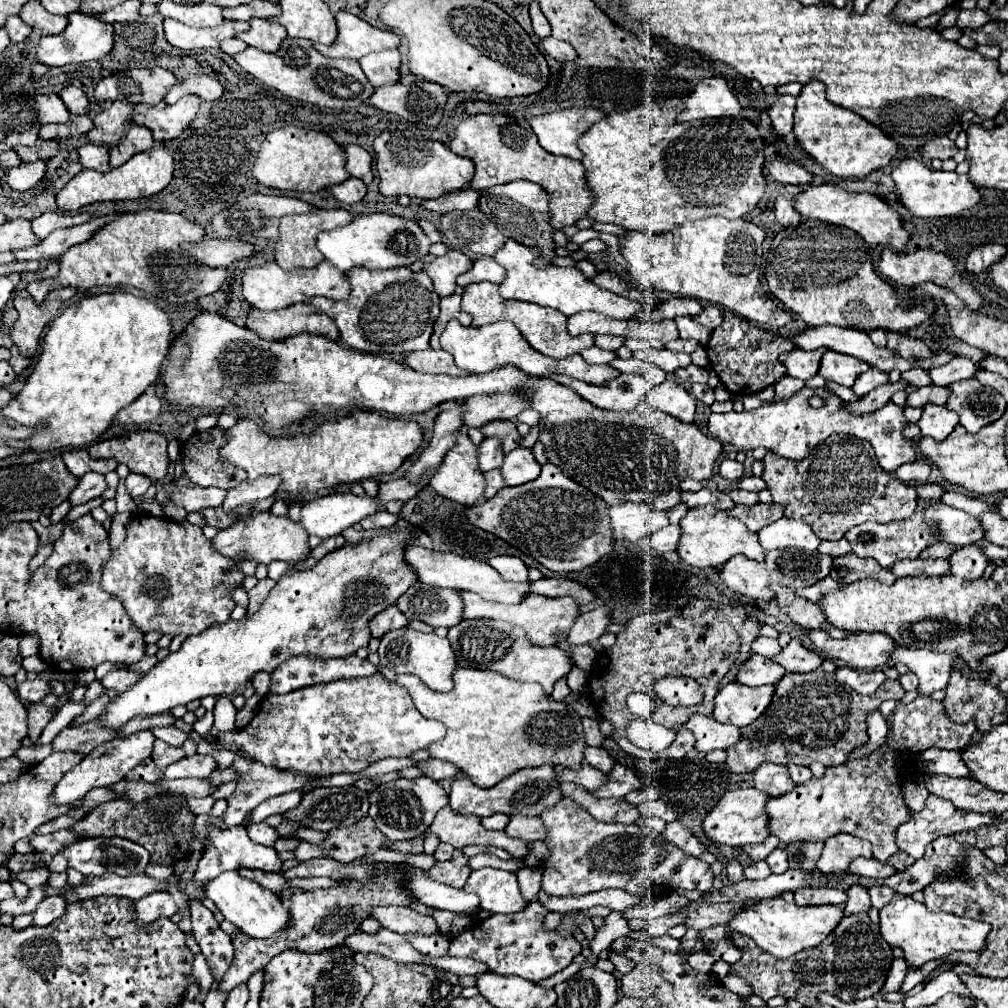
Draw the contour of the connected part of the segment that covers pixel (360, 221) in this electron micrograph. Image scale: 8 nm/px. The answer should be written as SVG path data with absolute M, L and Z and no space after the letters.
M384 212L356 216L350 224L342 228L334 228L330 232L318 234L318 250L322 252L324 260L328 260L334 268L342 272L348 272L350 268L356 266L364 266L370 270L410 266L412 262L428 254L430 244L432 242L414 220L394 216L394 214L384 214Z

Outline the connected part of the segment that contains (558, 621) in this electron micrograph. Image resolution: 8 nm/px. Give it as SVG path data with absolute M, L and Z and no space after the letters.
M460 592L462 602L464 602L464 620L472 618L494 618L494 620L504 620L514 626L520 626L526 630L526 638L530 638L532 644L538 646L554 646L566 640L570 626L574 624L578 616L578 604L574 604L572 598L544 598L538 594L526 594L522 602L518 604L498 604L498 602L488 602L482 600L478 594L472 592Z

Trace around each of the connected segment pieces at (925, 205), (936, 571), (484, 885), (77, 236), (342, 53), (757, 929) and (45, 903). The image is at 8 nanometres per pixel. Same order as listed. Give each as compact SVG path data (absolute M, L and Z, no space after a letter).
M904 158L894 170L892 180L896 182L900 202L920 218L944 218L944 216L956 216L958 212L972 208L980 202L980 194L976 186L968 180L968 176L958 176L956 172L944 172L944 170L932 170L924 162L916 158Z
M926 560L924 568L918 576L940 576L948 574L948 562L946 560Z
M480 868L470 874L464 888L466 888L466 892L478 894L480 908L488 910L492 914L520 912L526 906L526 900L520 894L514 872Z
M102 216L102 218L92 218L90 222L82 224L82 226L70 226L70 228L62 228L62 230L54 230L46 240L42 240L36 246L24 248L24 250L14 250L14 258L18 262L24 260L44 260L44 258L58 258L60 254L64 254L70 246L80 244L84 240L88 240L92 236L92 232L96 232L100 226L108 224L112 220L112 216Z
M336 12L334 18L336 18L336 26L338 26L338 36L336 36L334 44L324 46L324 44L314 42L314 48L318 48L318 52L322 52L328 58L360 60L362 56L366 56L370 52L396 48L400 44L398 34L394 34L390 30L374 28L354 14Z
M770 898L742 908L728 922L728 928L750 936L764 952L776 958L788 958L800 950L818 946L838 926L842 920L842 910L842 906L796 906L784 898Z
M48 896L34 910L32 926L46 926L46 924L54 922L56 918L60 918L64 914L64 910L66 910L66 900L62 896Z

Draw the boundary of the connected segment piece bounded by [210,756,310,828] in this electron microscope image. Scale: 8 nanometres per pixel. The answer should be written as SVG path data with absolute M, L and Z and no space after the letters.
M236 758L230 768L234 768L238 772L238 790L234 790L234 794L228 798L228 810L224 814L224 818L210 818L210 822L214 822L220 828L228 828L234 824L242 824L242 820L246 818L248 812L252 812L260 802L264 802L266 798L290 792L290 790L300 790L306 782L310 782L310 776L304 774L296 774L296 772L286 772L286 770L278 770L278 768L270 768L264 764L258 764L254 760L246 760L246 758Z

